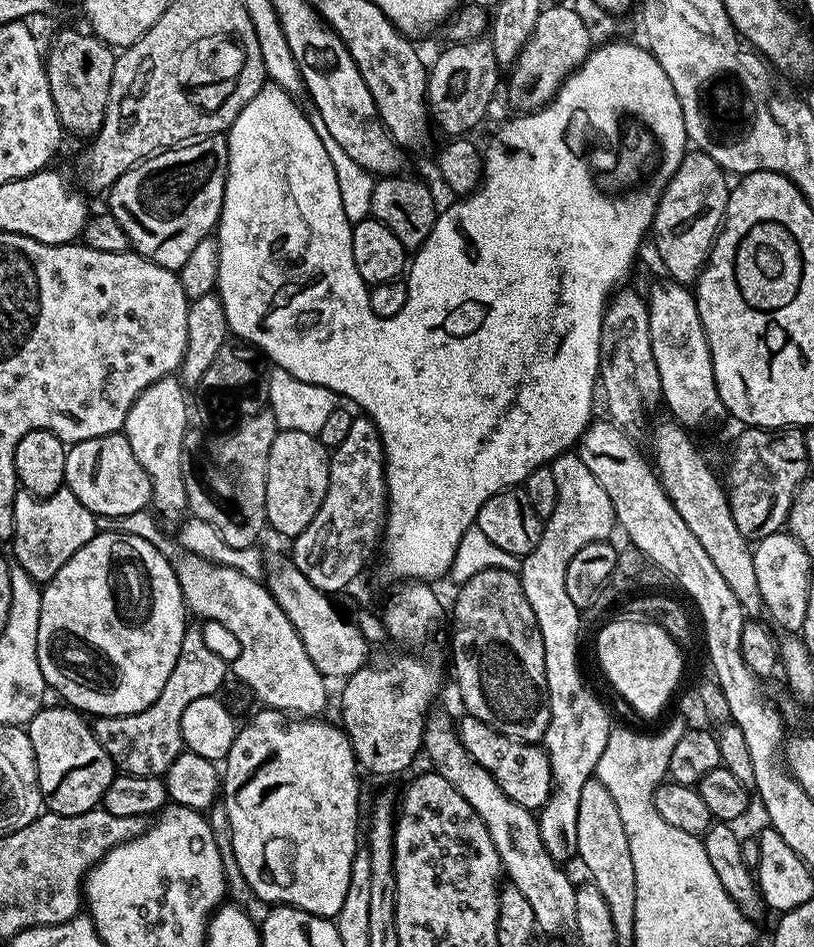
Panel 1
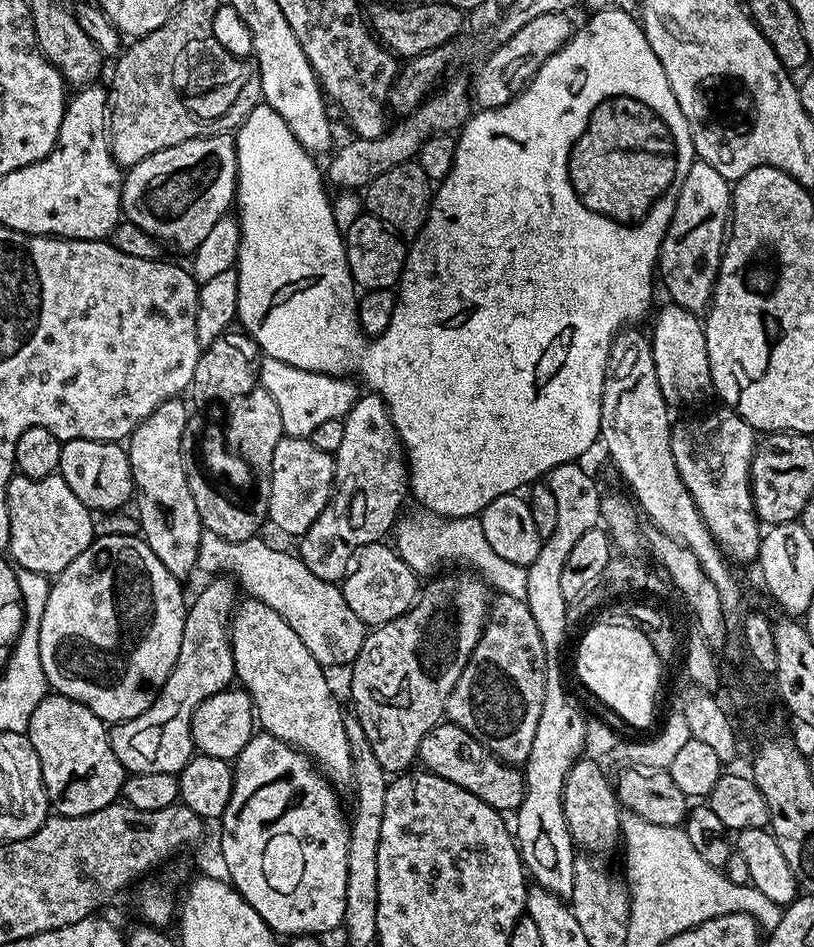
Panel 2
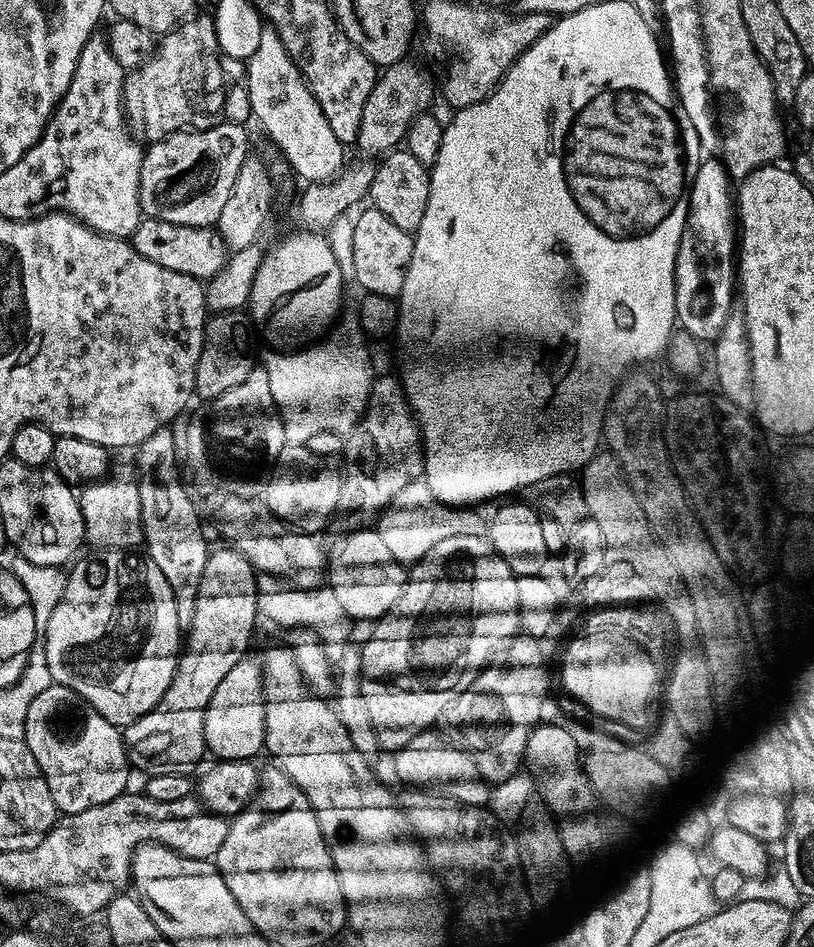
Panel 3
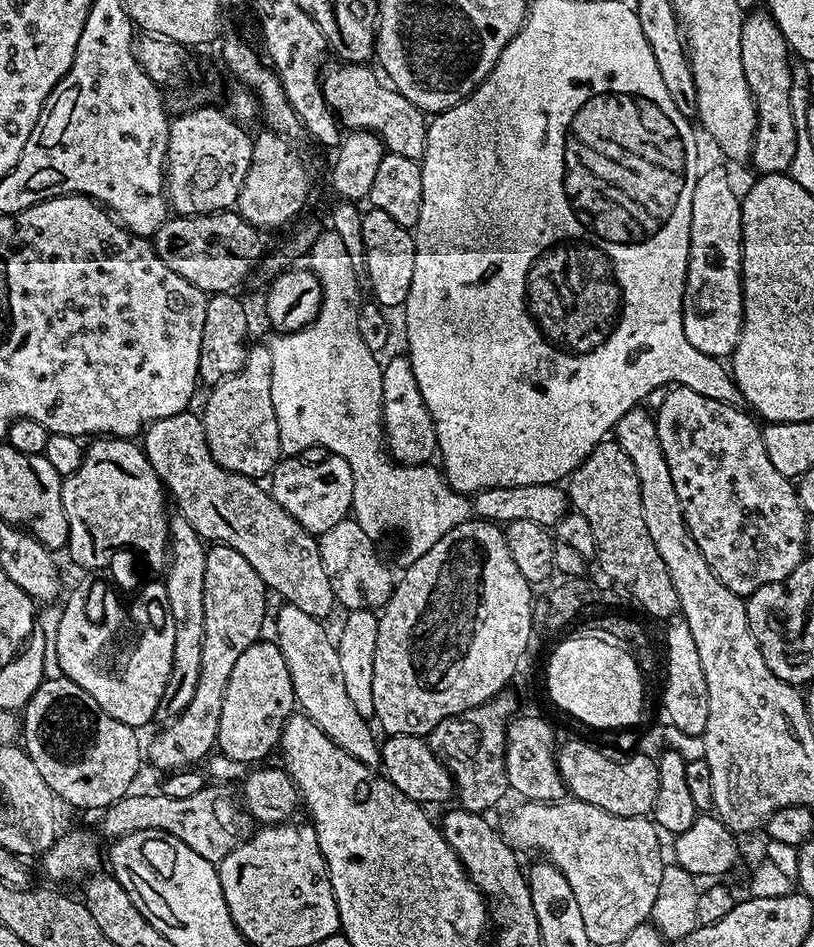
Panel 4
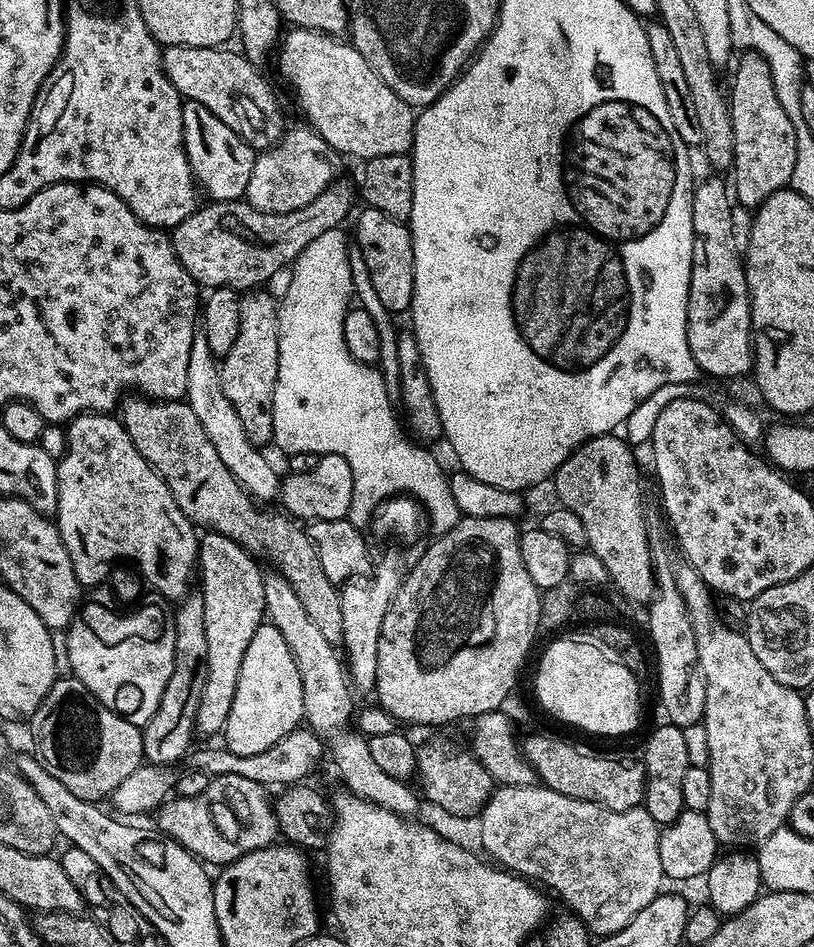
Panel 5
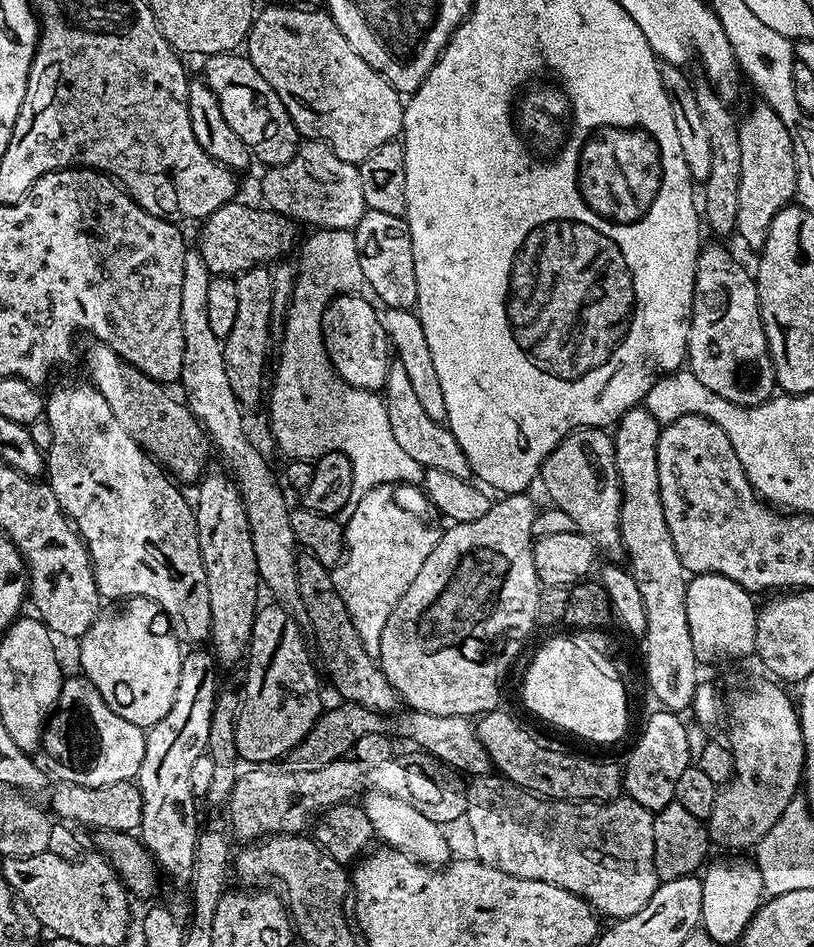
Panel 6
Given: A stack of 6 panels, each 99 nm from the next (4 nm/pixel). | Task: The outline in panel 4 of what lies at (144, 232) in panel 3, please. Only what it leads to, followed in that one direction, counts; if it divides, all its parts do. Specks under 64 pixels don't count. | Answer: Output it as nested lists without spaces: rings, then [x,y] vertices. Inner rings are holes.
[[[229,210],[226,212],[211,212],[201,216],[177,216],[173,215],[165,224],[158,226],[156,235],[151,237],[153,246],[156,248],[158,258],[174,270],[186,282],[198,286],[205,294],[218,292],[232,292],[243,282],[244,279],[253,275],[254,269],[266,252],[261,229],[255,228],[250,222],[241,218],[239,212]]]

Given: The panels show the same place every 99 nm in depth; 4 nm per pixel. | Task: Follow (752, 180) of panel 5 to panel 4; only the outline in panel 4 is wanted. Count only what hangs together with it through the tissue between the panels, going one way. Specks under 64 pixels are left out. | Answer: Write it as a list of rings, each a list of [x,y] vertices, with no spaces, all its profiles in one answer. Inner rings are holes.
[[[752,10],[745,15],[742,22],[742,74],[746,74],[746,86],[752,95],[752,105],[756,108],[756,140],[752,144],[750,164],[757,168],[757,173],[787,173],[796,157],[798,139],[798,117],[792,113],[790,94],[792,93],[792,74],[794,65],[788,61],[790,49],[782,30],[767,10]]]

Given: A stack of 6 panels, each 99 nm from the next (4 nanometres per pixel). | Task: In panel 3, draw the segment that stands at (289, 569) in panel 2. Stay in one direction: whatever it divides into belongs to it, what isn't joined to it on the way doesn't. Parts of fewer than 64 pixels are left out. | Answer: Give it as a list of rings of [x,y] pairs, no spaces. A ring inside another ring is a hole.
[[[261,575],[257,581],[256,609],[263,619],[265,617],[282,628],[288,628],[287,630],[312,631],[332,654],[338,654],[352,638],[350,634],[354,622],[342,609],[332,588],[327,586],[298,589],[283,586],[273,576]]]

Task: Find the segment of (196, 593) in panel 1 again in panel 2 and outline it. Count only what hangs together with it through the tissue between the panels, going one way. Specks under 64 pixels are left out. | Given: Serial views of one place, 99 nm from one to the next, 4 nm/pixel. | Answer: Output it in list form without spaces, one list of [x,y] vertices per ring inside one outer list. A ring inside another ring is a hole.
[[[241,599],[230,617],[230,639],[236,667],[235,679],[239,687],[252,699],[254,716],[259,727],[315,761],[319,771],[327,776],[333,785],[351,785],[352,763],[350,742],[346,742],[344,729],[345,713],[340,712],[339,702],[332,697],[332,688],[324,677],[325,669],[314,660],[314,655],[290,628],[286,619],[262,601]]]

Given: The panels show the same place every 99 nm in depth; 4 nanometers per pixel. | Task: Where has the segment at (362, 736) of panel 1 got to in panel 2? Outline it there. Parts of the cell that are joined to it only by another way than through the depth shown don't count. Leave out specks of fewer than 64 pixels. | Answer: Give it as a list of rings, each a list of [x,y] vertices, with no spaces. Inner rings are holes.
[[[448,570],[445,576],[423,585],[412,609],[390,622],[373,627],[367,633],[355,661],[350,665],[352,671],[351,711],[362,722],[366,739],[374,750],[378,763],[389,774],[407,772],[417,763],[420,743],[428,731],[441,723],[445,715],[444,704],[450,698],[484,625],[488,623],[490,607],[489,585],[471,570]]]

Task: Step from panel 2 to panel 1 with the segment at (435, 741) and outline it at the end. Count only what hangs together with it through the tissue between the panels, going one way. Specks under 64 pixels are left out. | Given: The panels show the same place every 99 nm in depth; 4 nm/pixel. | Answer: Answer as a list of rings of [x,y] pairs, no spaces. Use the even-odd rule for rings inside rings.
[[[464,714],[458,720],[458,735],[462,746],[478,766],[482,766],[498,782],[498,786],[518,806],[539,810],[544,807],[552,795],[552,767],[548,753],[539,743],[524,744],[520,740],[511,740],[508,736],[495,732],[486,722]]]

